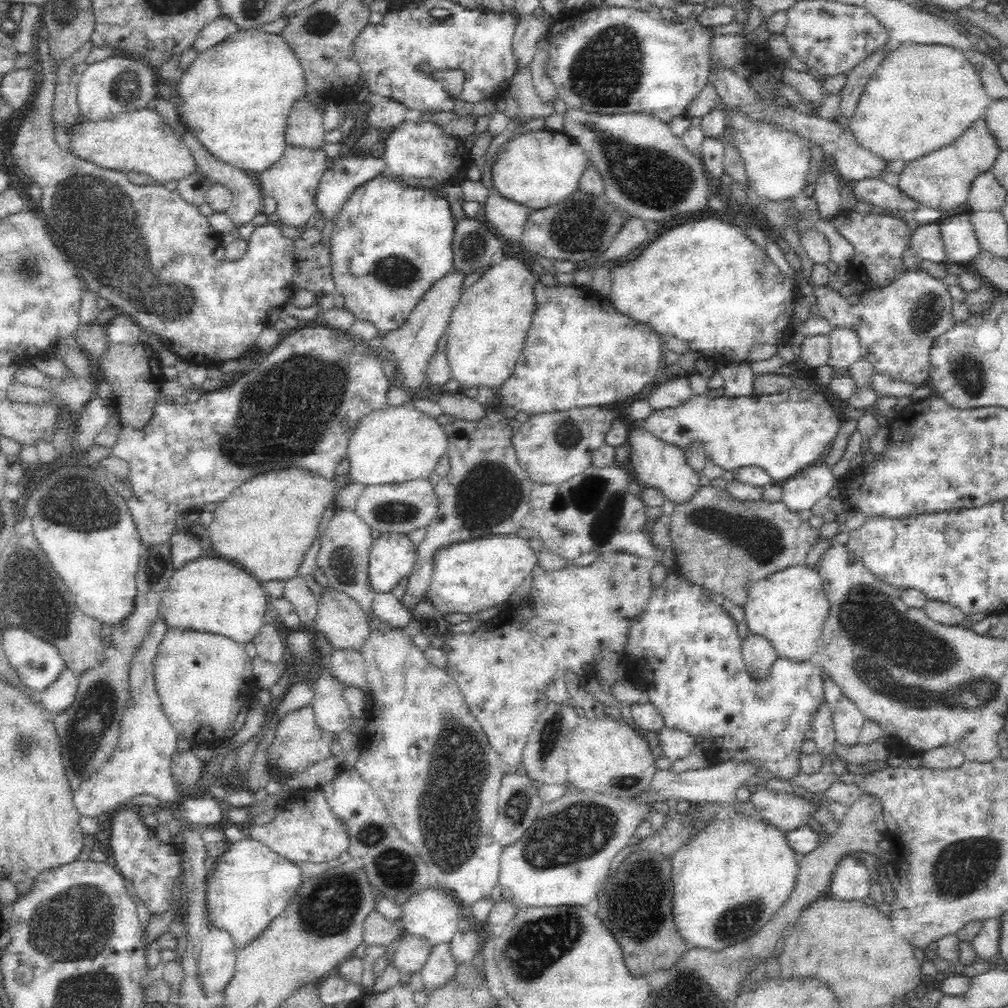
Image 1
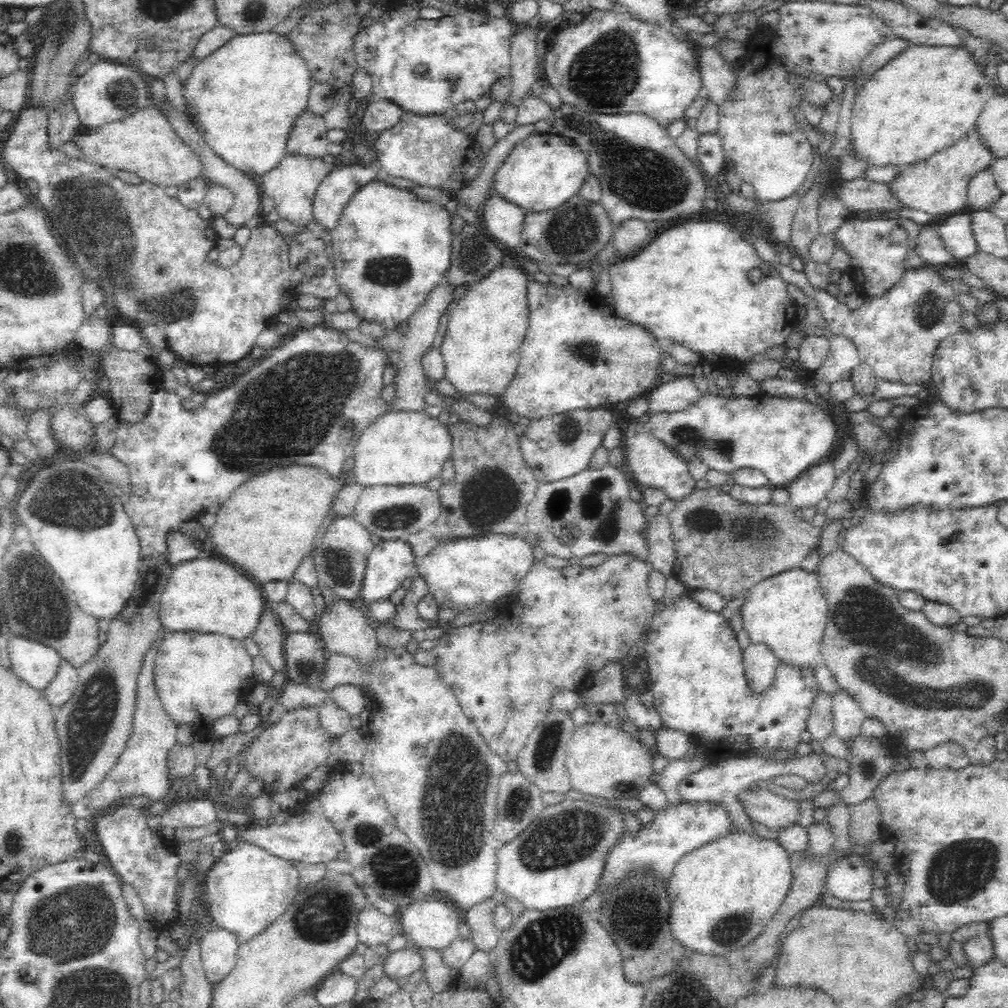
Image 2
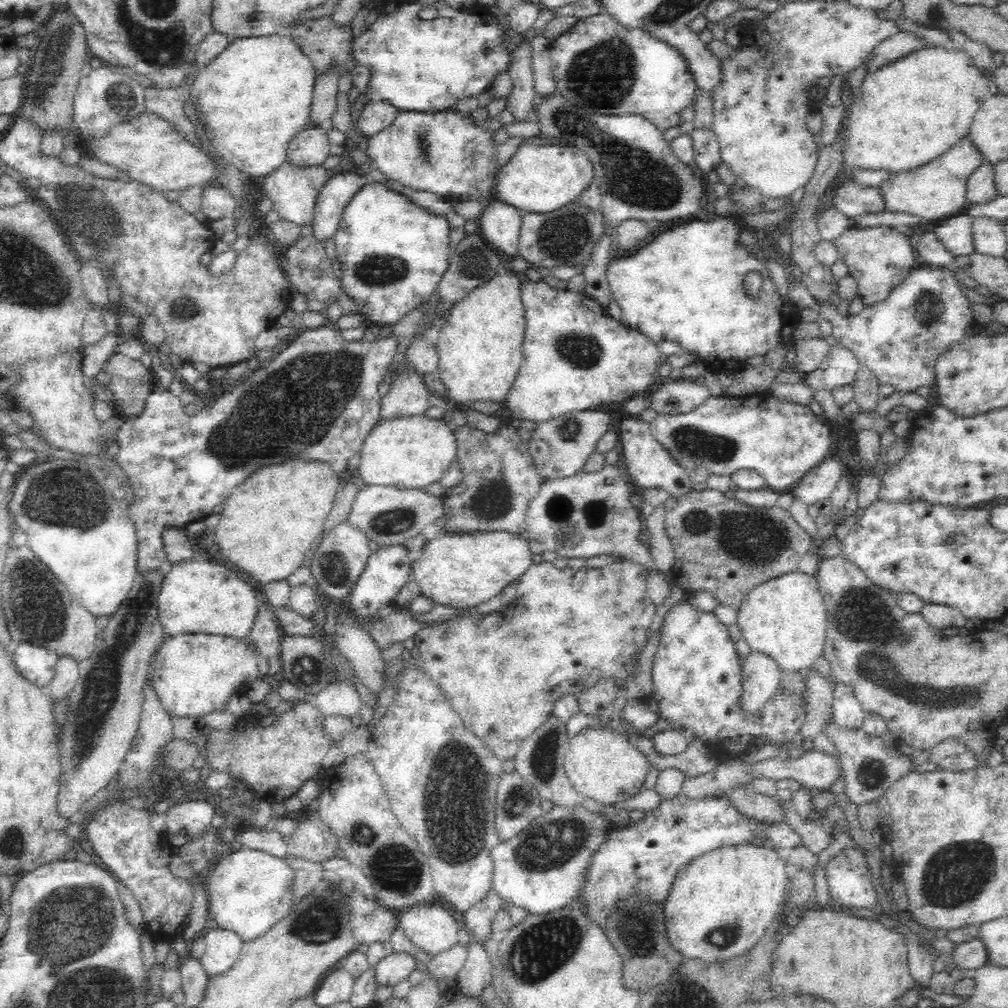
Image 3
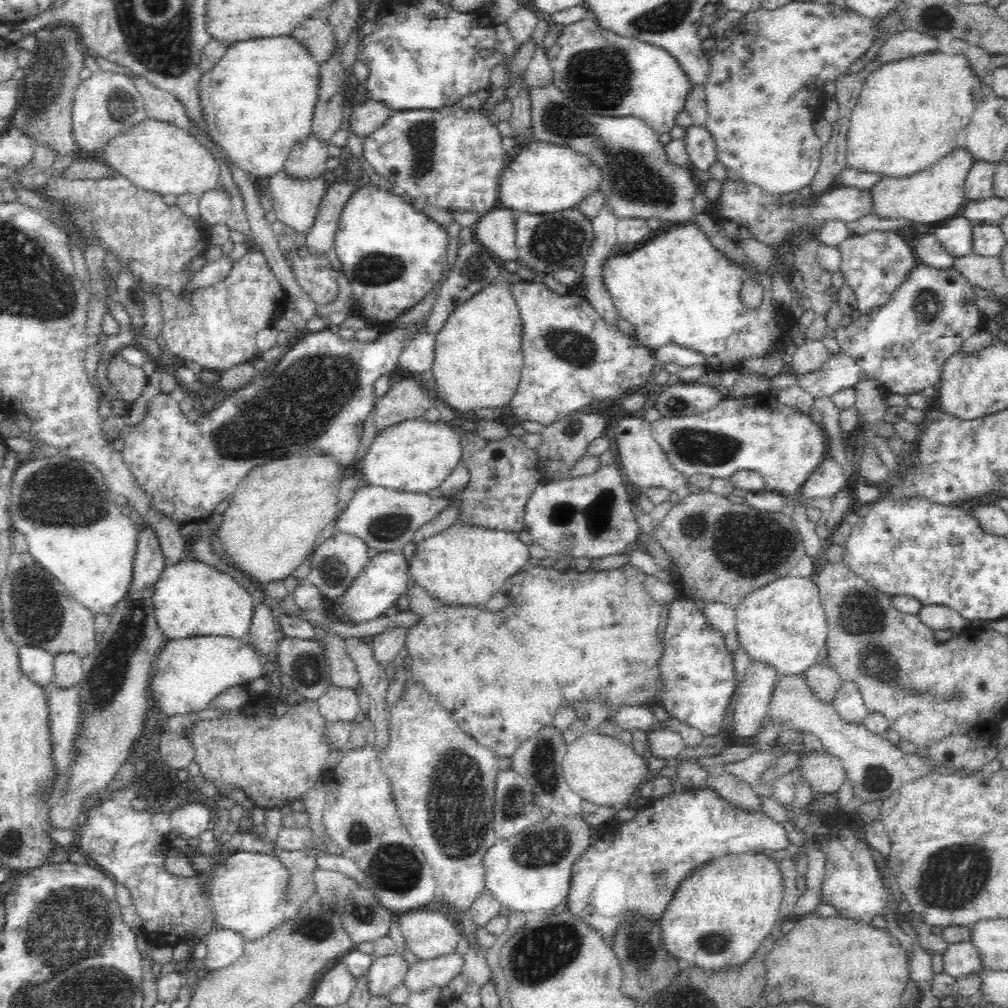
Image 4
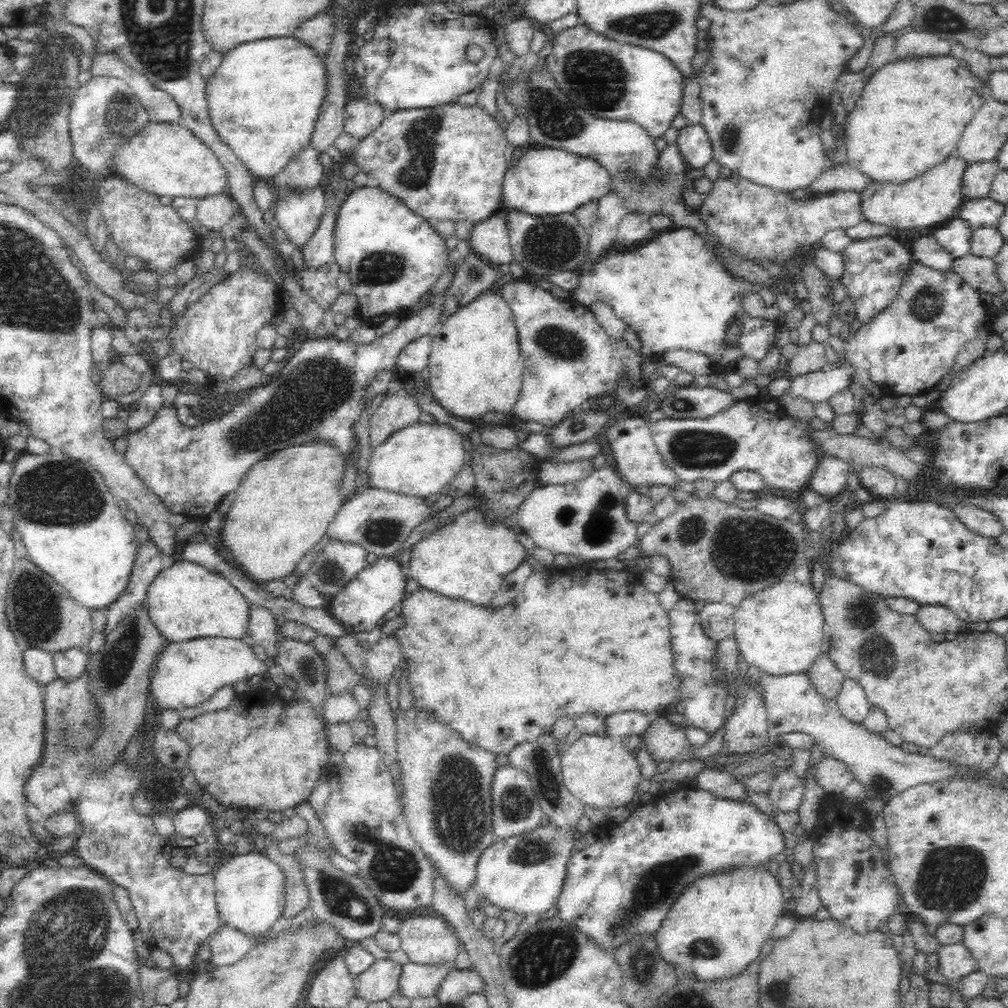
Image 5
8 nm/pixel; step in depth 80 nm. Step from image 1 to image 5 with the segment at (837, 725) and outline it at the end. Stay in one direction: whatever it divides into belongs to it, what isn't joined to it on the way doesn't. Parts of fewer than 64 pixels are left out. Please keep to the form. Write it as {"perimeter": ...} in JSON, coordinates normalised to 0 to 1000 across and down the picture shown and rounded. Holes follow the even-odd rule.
{"perimeter":[[[837,674],[828,695],[835,710],[843,716],[854,717],[864,703],[855,680],[845,674]]]}

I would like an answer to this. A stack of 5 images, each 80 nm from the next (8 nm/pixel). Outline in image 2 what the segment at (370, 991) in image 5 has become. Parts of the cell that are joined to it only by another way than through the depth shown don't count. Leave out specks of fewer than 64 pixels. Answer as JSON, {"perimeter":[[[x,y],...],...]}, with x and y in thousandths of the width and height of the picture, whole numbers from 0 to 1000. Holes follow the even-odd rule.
{"perimeter":[[[405,932],[403,938],[385,948],[381,954],[382,966],[387,971],[400,972],[420,960],[420,940],[409,932]]]}

